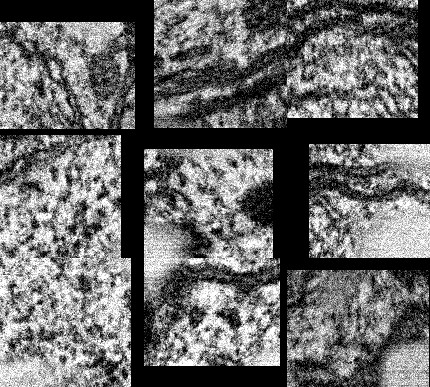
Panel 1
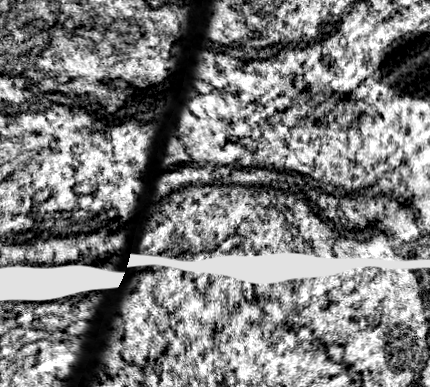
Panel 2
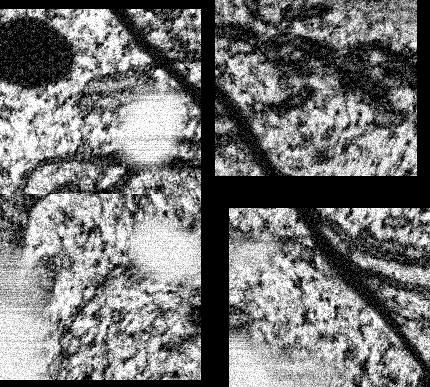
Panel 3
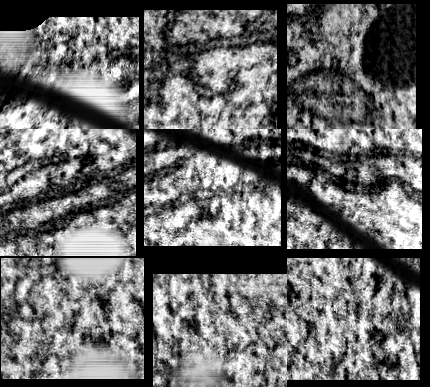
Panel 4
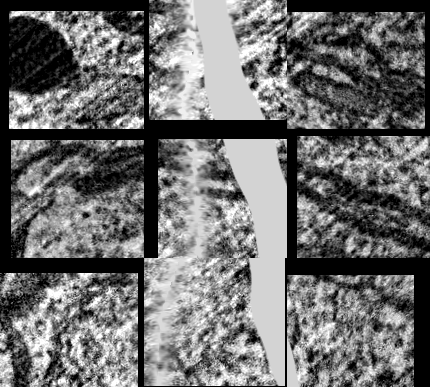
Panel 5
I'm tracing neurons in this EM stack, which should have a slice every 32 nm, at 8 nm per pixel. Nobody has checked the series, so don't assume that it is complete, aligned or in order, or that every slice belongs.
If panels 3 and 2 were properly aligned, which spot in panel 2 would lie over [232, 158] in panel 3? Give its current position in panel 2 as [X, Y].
[213, 199]

